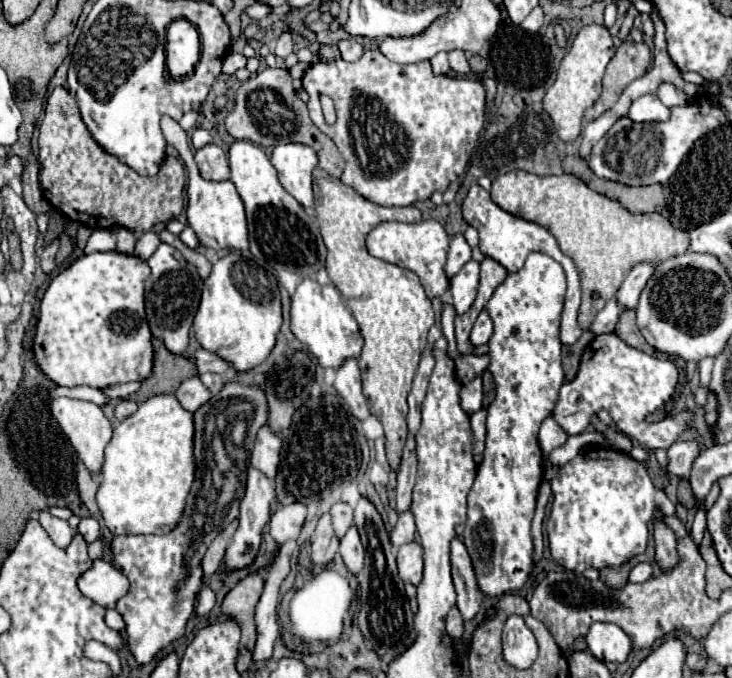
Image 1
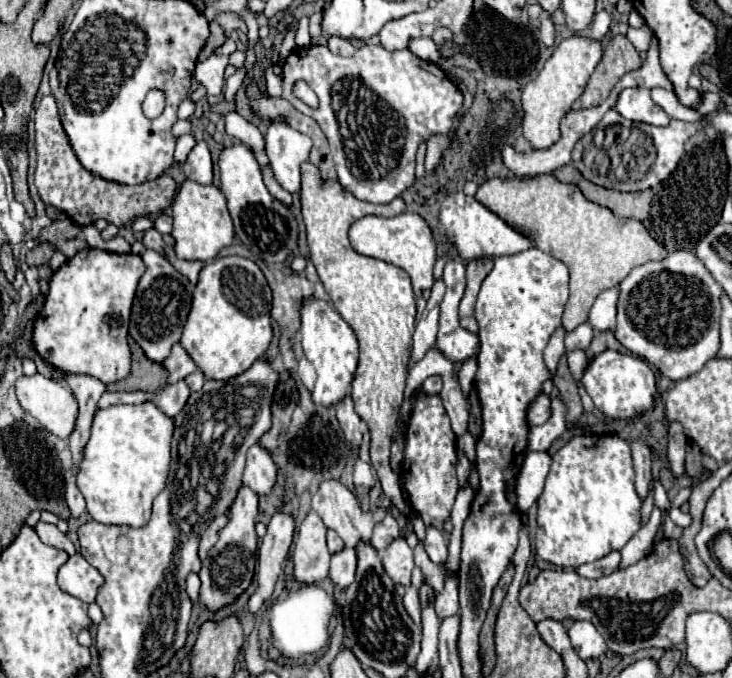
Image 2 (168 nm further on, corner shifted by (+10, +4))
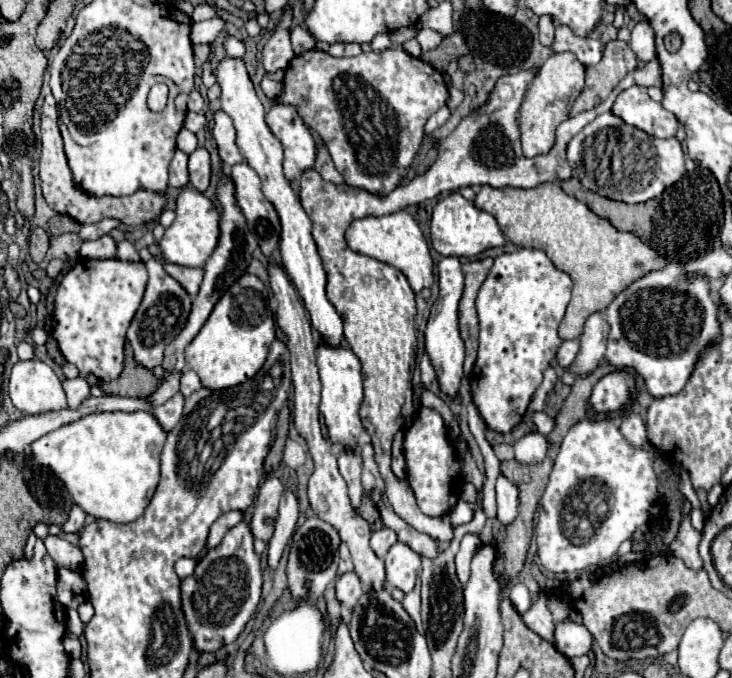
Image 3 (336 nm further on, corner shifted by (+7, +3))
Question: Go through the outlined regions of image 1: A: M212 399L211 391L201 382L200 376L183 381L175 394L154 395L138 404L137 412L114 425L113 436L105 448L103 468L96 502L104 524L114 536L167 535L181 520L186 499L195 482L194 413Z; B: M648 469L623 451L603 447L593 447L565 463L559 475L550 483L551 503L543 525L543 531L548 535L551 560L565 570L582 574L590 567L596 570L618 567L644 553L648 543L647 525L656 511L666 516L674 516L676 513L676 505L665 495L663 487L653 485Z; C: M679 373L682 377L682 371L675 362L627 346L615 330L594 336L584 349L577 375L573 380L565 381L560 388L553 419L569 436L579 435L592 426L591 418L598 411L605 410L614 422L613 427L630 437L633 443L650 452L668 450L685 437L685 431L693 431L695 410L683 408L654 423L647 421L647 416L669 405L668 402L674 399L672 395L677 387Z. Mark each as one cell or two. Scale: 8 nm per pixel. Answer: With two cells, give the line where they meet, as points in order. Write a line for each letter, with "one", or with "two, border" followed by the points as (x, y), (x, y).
A: two, border (175, 394), (174, 396), (177, 400), (193, 413)
B: one
C: one

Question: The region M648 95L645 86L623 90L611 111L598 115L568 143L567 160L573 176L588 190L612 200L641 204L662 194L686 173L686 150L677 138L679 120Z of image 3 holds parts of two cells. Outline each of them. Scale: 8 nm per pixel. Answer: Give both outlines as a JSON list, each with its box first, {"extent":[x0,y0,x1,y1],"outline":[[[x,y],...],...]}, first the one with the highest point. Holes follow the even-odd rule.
[{"extent":[611,85,679,138],"outline":[[[632,85],[618,94],[611,111],[623,122],[640,128],[656,138],[673,138],[677,135],[679,120],[666,110],[662,103],[648,96],[645,86]]]},{"extent":[567,111,686,204],"outline":[[[612,111],[598,115],[591,124],[587,124],[587,127],[574,136],[567,146],[567,160],[569,166],[573,168],[573,176],[580,179],[585,188],[605,198],[628,204],[641,204],[654,199],[662,194],[665,188],[678,182],[686,173],[686,156],[684,144],[679,142],[677,135],[667,139],[656,138],[640,128],[626,124]]]}]

